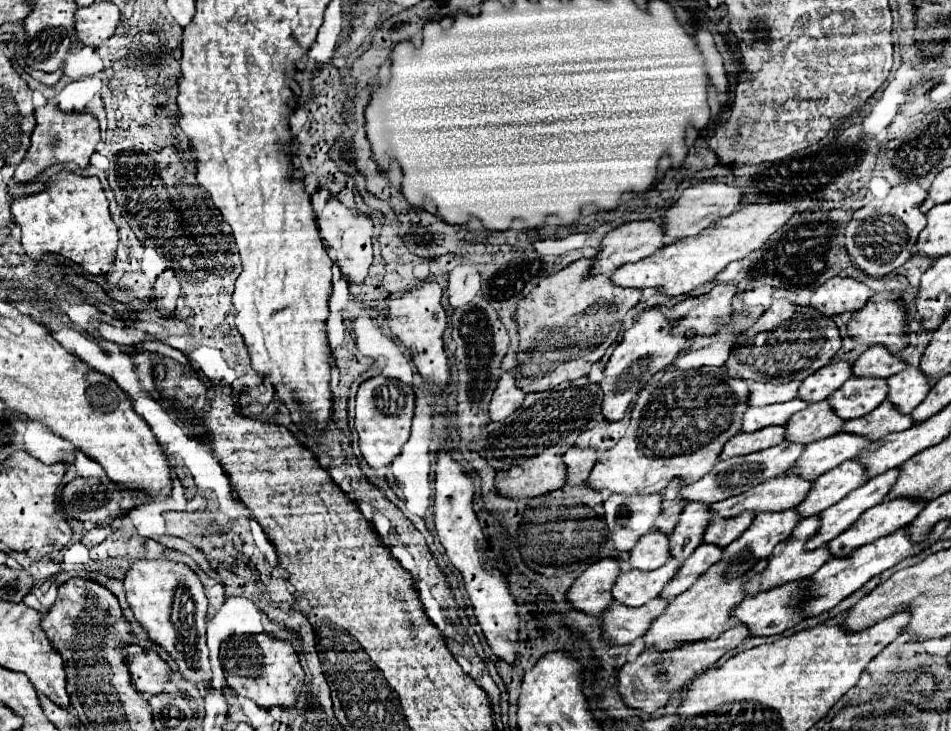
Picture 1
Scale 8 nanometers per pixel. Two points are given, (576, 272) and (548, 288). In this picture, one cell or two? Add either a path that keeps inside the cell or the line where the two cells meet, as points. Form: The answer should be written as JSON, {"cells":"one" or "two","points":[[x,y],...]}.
{"cells":"one","points":[[562,279]]}

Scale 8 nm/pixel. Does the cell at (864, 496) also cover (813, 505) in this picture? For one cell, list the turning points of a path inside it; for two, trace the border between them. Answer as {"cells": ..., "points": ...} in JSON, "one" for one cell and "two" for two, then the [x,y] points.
{"cells":"two","points":[[820,515],[821,511],[825,511],[825,509],[832,507],[841,499],[849,496],[851,491],[864,486],[868,478]]}

